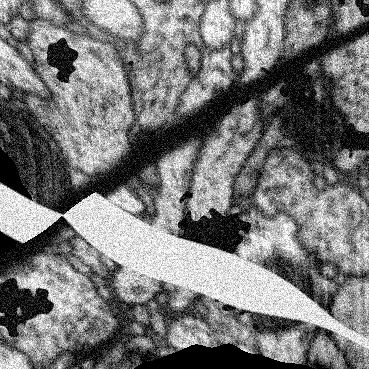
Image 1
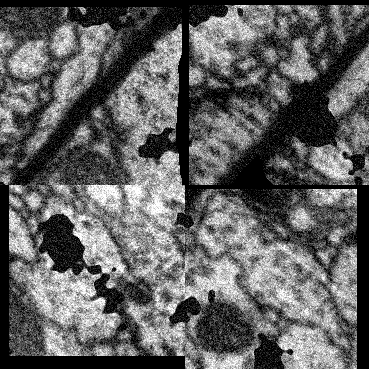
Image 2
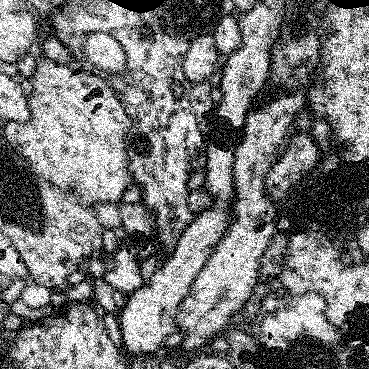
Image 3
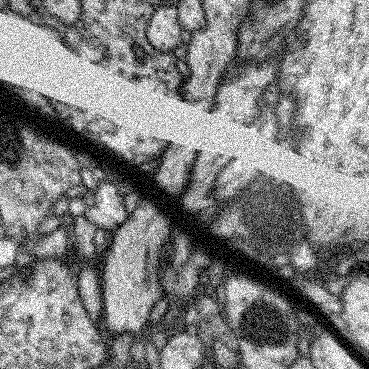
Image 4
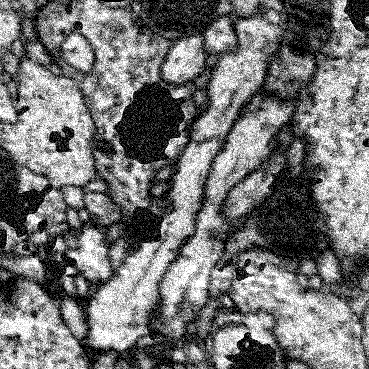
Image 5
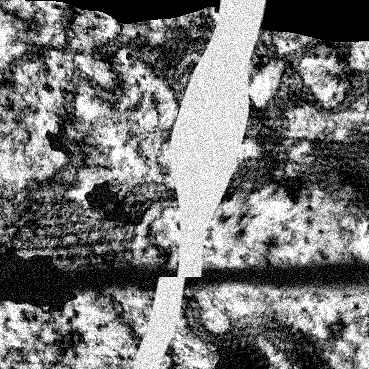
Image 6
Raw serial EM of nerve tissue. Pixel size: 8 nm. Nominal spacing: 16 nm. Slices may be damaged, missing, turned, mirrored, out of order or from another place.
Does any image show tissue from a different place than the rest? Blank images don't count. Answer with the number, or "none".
6

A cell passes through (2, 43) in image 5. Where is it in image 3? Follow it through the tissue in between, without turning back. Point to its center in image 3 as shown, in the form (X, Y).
(2, 24)

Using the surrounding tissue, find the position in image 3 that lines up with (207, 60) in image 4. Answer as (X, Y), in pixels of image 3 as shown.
(240, 81)

